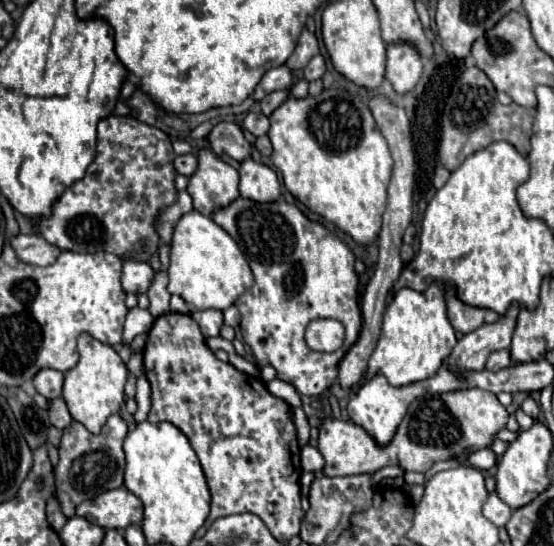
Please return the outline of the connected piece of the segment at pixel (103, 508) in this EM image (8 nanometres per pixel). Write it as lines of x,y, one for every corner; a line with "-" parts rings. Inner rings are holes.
125,487
105,491
77,507
77,515
103,529
127,529
127,525
139,523
143,519
143,503

